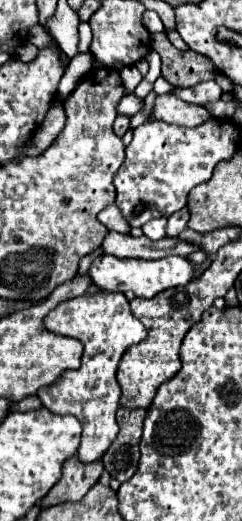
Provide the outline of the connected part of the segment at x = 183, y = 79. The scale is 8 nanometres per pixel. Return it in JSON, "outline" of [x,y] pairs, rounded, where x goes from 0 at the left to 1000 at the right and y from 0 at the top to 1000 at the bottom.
{"outline":[[[682,61],[632,65],[624,77],[632,96],[649,96],[674,115],[665,146],[682,146],[682,154],[715,165],[773,169],[847,154],[880,154],[897,146],[897,134],[855,107],[831,107],[798,96],[731,96]]]}

